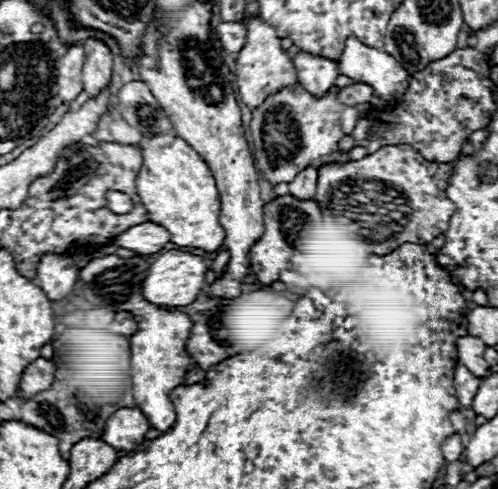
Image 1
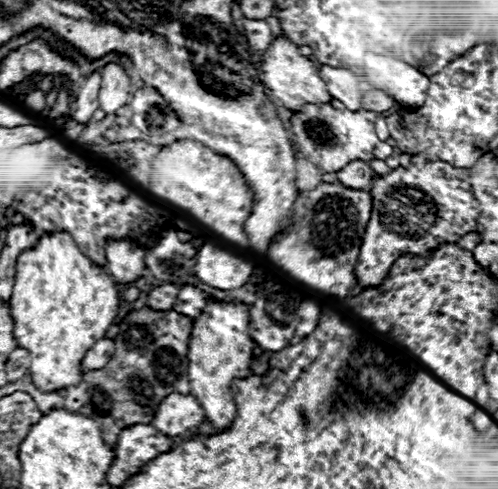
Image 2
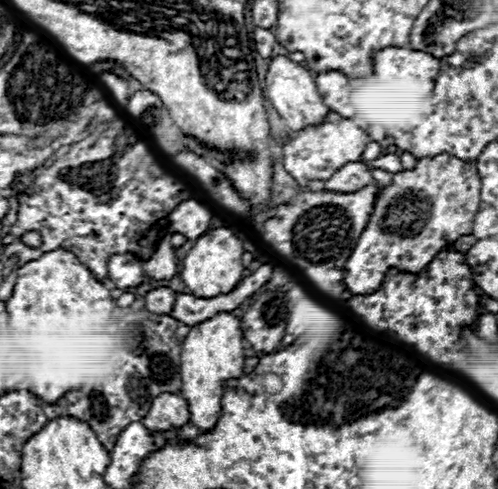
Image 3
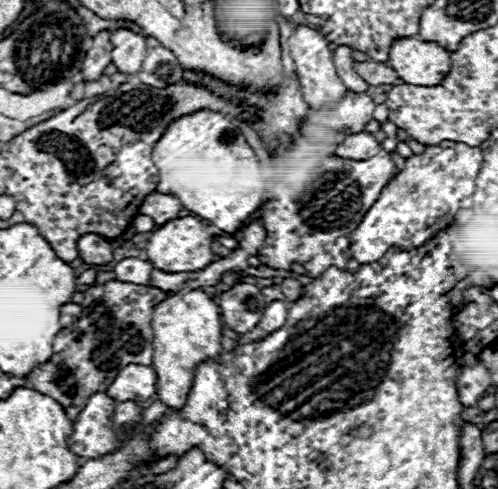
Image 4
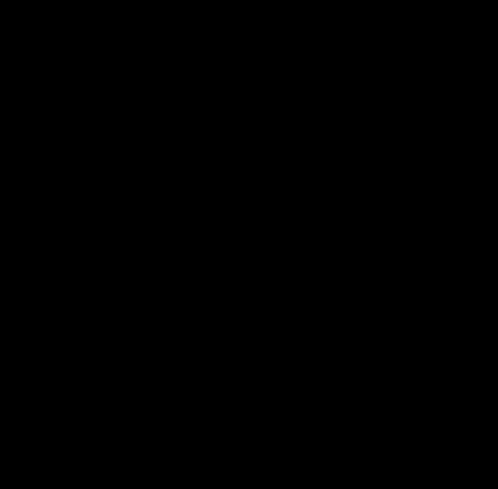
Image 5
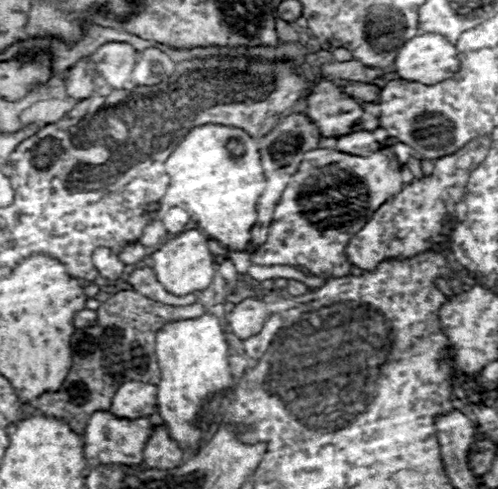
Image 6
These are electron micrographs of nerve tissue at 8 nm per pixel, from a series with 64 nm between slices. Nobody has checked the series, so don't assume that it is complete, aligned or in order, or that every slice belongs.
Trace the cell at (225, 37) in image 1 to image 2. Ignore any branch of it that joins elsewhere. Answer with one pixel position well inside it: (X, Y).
(259, 34)

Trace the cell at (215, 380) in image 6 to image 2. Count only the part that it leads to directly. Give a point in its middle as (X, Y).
(221, 348)

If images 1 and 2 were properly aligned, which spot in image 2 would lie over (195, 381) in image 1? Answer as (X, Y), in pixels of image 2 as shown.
(253, 370)

